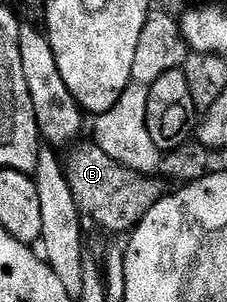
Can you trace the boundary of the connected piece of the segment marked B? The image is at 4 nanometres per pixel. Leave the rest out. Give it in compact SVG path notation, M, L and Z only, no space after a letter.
M95 141L82 143L77 143L68 152L70 154L64 162L67 182L74 193L75 203L87 219L89 217L104 229L131 233L154 204L164 196L166 190L165 187L162 188L163 181L120 165L112 156L107 156L102 148L98 148Z

